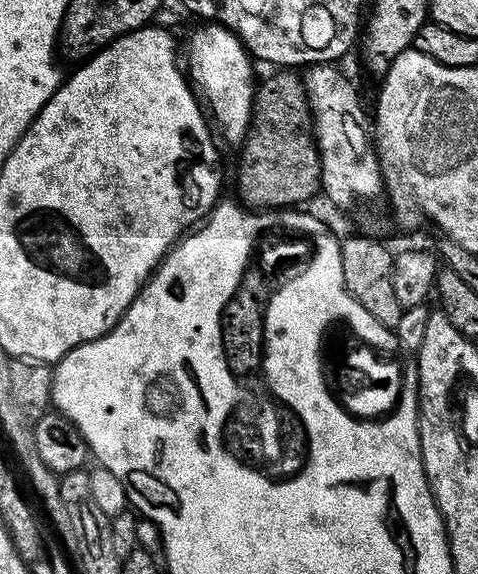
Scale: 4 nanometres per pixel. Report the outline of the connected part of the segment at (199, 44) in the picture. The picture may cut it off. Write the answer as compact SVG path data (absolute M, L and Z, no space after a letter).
M198 24L201 25L186 38L185 44L183 40L183 60L187 65L188 79L199 93L200 99L207 105L208 111L217 115L215 124L218 129L229 128L229 132L248 132L251 97L255 91L254 61L251 59L251 53L245 49L245 43L240 36L222 24Z

